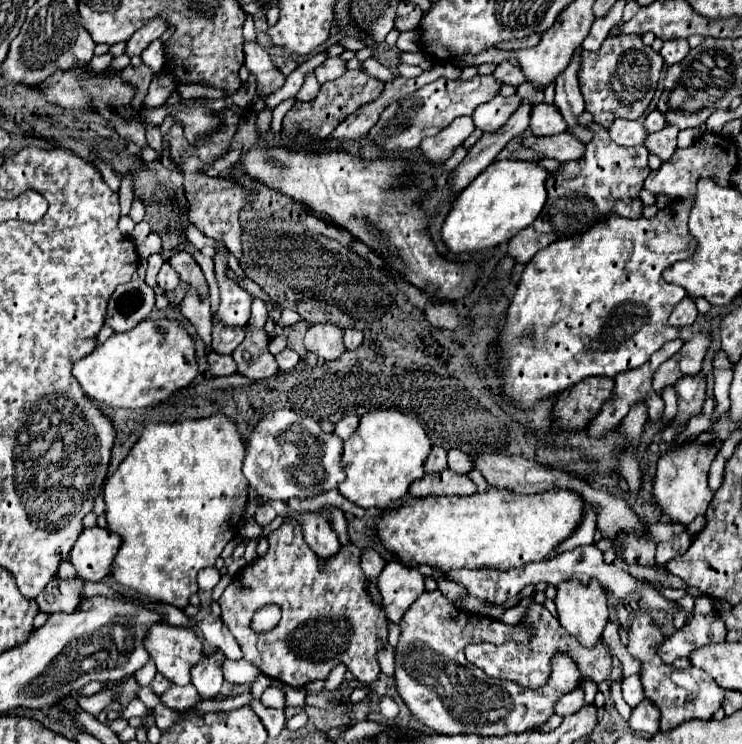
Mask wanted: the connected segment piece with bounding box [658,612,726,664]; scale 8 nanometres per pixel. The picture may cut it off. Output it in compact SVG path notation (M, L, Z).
M714 612L708 616L694 614L690 624L686 624L682 630L676 630L672 636L664 638L664 642L658 648L658 654L662 662L672 664L676 658L688 656L692 650L704 644L722 642L724 638L726 638L726 626Z

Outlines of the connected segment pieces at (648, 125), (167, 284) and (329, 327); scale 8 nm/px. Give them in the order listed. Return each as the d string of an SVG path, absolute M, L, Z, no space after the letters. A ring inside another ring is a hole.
M652 110L652 112L646 116L646 120L644 120L644 128L646 128L648 132L658 132L658 130L662 130L664 126L666 126L664 116L662 116L658 110Z
M164 262L162 268L160 268L160 272L158 272L158 276L156 276L156 282L158 282L158 286L164 288L166 292L172 292L172 290L180 284L180 278L178 278L176 270L174 270L168 262Z
M326 322L326 324L312 324L304 336L304 348L318 358L336 360L346 350L342 342L342 328Z

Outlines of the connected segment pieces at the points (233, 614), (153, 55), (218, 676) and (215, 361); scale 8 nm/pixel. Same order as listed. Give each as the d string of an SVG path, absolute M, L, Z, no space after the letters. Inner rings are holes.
M288 516L284 526L270 532L266 538L270 540L268 552L244 566L218 600L222 606L220 618L232 620L232 634L236 634L240 648L250 650L250 664L254 664L264 676L280 680L292 688L304 688L308 682L326 678L338 664L346 664L346 668L354 672L356 680L374 682L380 674L376 650L388 642L388 624L382 606L374 606L366 592L366 576L360 568L360 548L342 546L336 556L326 560L326 564L318 564L318 556L314 556L310 546L304 542L302 528L292 516ZM266 604L280 606L282 618L278 628L272 628L270 632L250 632L250 616ZM316 628L316 638L312 638L310 634Z
M154 40L150 42L150 46L142 52L142 62L146 62L154 72L160 72L164 66L164 56L162 56L162 42Z
M216 650L214 656L198 662L192 668L192 686L198 690L200 698L204 700L212 700L220 688L222 688L222 670L220 670L220 662L222 662L224 654Z
M208 352L206 360L208 360L212 376L230 376L230 374L236 372L236 364L234 364L232 356L222 356L222 354L216 354L216 352Z

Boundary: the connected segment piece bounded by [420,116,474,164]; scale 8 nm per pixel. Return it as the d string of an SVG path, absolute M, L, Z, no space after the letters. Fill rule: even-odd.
M462 116L446 126L438 136L426 138L420 144L420 152L430 164L442 164L446 158L452 156L454 148L458 148L474 130L474 122L470 116Z

